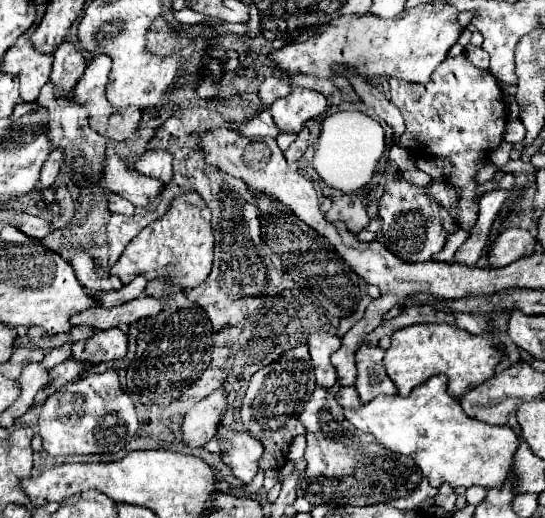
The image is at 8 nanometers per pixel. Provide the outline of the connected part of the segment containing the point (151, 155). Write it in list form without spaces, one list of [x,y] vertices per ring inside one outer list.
[[[156,149],[156,151],[146,151],[134,165],[136,171],[140,171],[142,175],[154,177],[162,183],[168,183],[172,179],[172,155]]]

